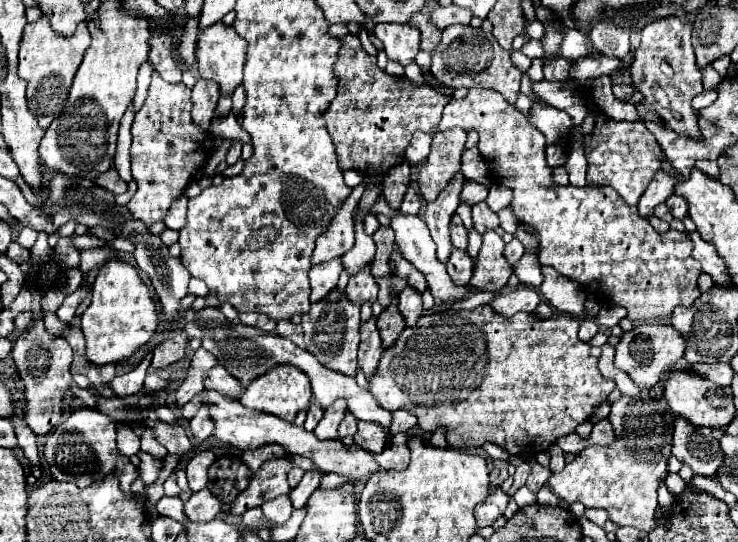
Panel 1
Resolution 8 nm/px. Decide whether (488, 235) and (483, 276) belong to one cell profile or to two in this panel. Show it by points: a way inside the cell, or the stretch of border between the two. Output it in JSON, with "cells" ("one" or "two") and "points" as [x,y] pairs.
{"cells":"one","points":[[482,255],[482,275]]}

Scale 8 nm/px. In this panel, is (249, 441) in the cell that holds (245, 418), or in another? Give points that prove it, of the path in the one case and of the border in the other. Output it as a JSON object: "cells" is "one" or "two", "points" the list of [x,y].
{"cells":"one","points":[[246,430]]}

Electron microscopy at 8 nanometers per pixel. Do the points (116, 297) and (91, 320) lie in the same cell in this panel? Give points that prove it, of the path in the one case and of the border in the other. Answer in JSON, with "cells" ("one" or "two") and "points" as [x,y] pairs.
{"cells":"one","points":[[110,310]]}

